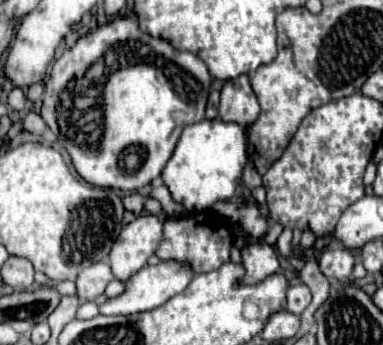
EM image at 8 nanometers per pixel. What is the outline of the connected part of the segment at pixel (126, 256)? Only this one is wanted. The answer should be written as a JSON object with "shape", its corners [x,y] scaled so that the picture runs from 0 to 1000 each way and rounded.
{"shape":[[[368,617],[311,675],[285,733],[285,768],[295,780],[295,797],[316,814],[337,809],[347,791],[384,768],[384,751],[405,733],[420,693],[426,646],[415,641],[415,629]]]}

